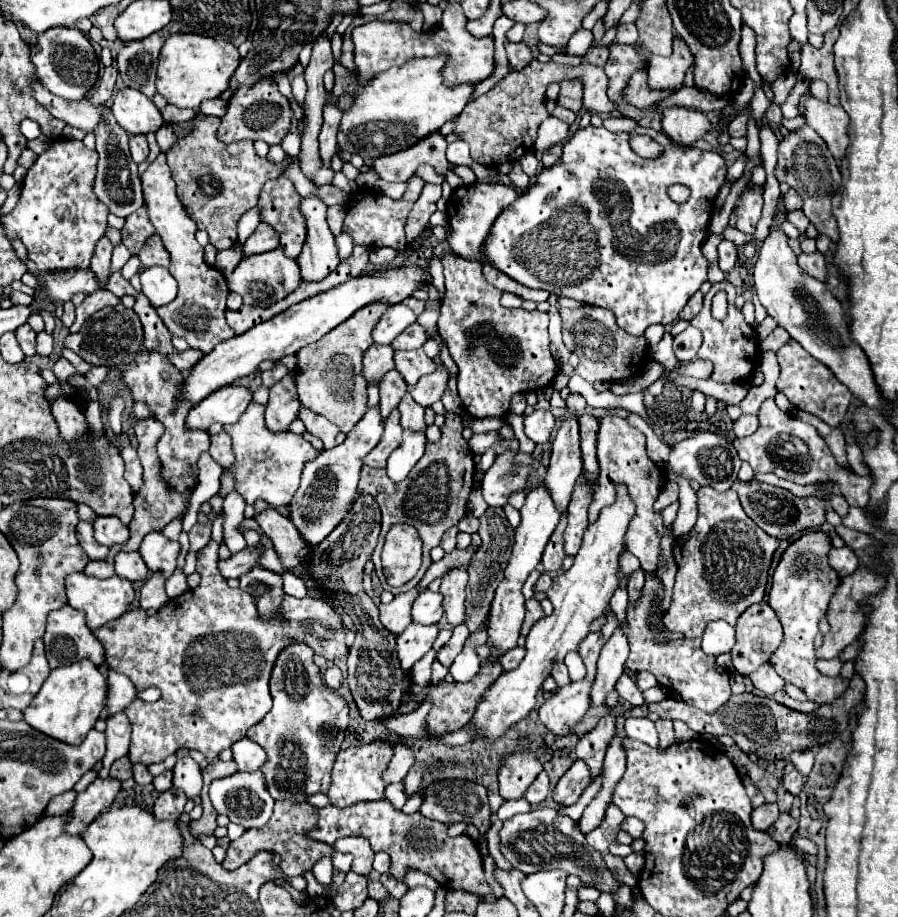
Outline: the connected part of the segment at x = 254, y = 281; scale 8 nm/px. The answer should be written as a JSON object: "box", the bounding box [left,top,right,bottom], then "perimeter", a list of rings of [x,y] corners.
{"box":[228,247,300,307],"perimeter":[[[282,247],[272,249],[268,253],[258,253],[254,257],[244,257],[234,273],[228,277],[230,291],[238,293],[244,299],[244,305],[256,305],[256,307],[270,307],[276,301],[284,299],[286,293],[294,291],[300,285],[298,275],[298,263],[294,259],[288,259],[282,251]]]}

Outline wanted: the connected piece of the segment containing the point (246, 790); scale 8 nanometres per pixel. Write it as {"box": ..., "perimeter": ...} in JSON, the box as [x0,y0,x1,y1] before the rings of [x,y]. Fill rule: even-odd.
{"box":[210,771,274,829],"perimeter":[[[236,771],[230,777],[216,779],[214,783],[210,783],[210,801],[216,809],[216,813],[226,815],[232,823],[242,825],[244,829],[264,827],[268,823],[268,819],[272,815],[272,807],[274,807],[274,799],[266,791],[266,781],[264,781],[262,771],[254,771],[254,773]]]}

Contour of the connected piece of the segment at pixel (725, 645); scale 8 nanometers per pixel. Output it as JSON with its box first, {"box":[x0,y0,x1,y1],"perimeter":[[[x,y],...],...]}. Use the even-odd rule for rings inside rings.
{"box":[702,621,736,655],"perimeter":[[[710,621],[702,635],[702,649],[708,655],[728,653],[736,643],[736,633],[730,623],[724,621]]]}

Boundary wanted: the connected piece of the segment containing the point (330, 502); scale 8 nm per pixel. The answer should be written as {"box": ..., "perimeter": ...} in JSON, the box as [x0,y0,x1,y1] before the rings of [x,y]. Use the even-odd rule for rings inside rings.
{"box":[290,407,382,545],"perimeter":[[[378,407],[364,413],[364,417],[354,425],[346,441],[334,449],[324,449],[318,453],[316,459],[308,461],[302,471],[302,483],[298,491],[294,493],[290,505],[292,505],[292,521],[298,527],[300,537],[310,543],[318,545],[322,543],[330,531],[344,519],[348,513],[356,493],[358,493],[358,481],[362,471],[362,459],[368,455],[368,451],[380,441],[382,437],[382,417],[378,415]]]}

